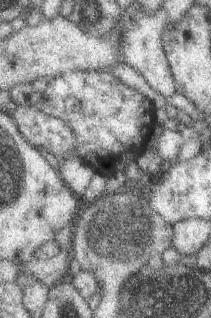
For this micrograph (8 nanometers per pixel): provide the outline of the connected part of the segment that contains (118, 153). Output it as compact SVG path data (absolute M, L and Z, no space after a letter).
M64 72L48 79L37 104L39 111L62 120L73 132L71 157L82 158L92 168L123 170L145 147L154 124L153 106L139 92L115 80L109 72Z

